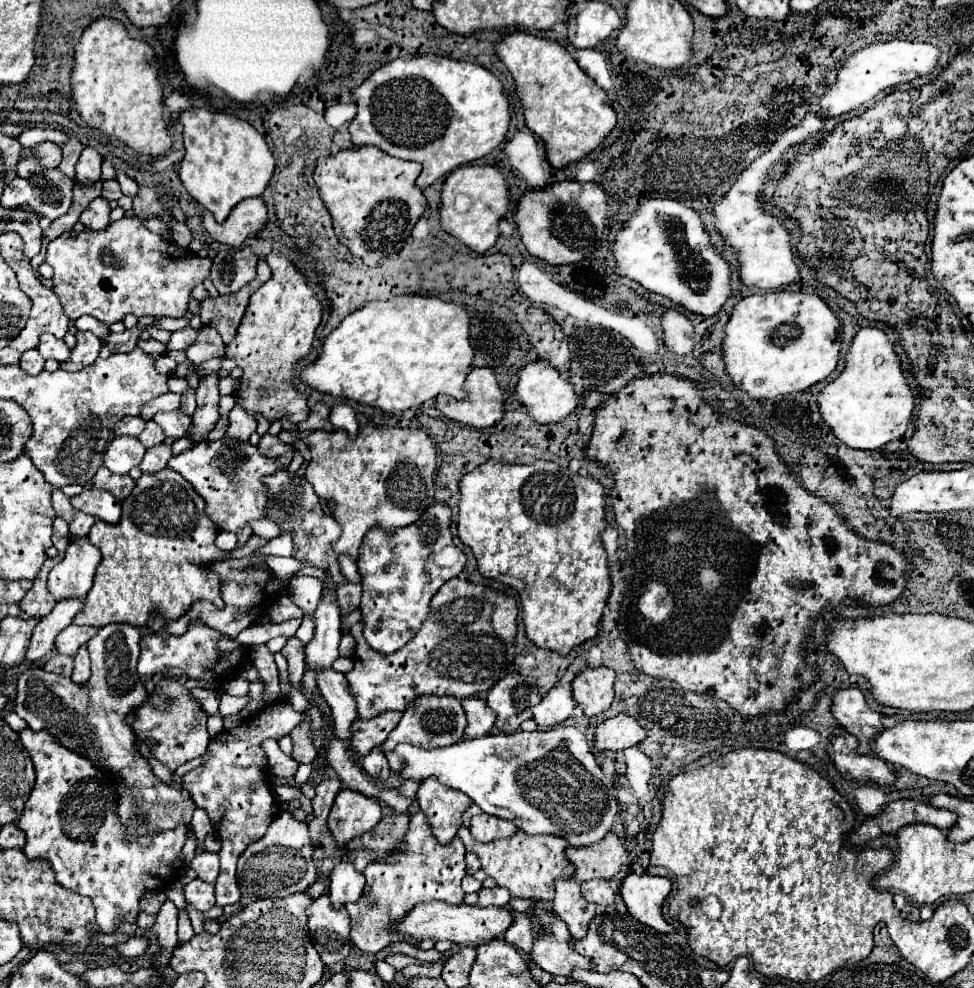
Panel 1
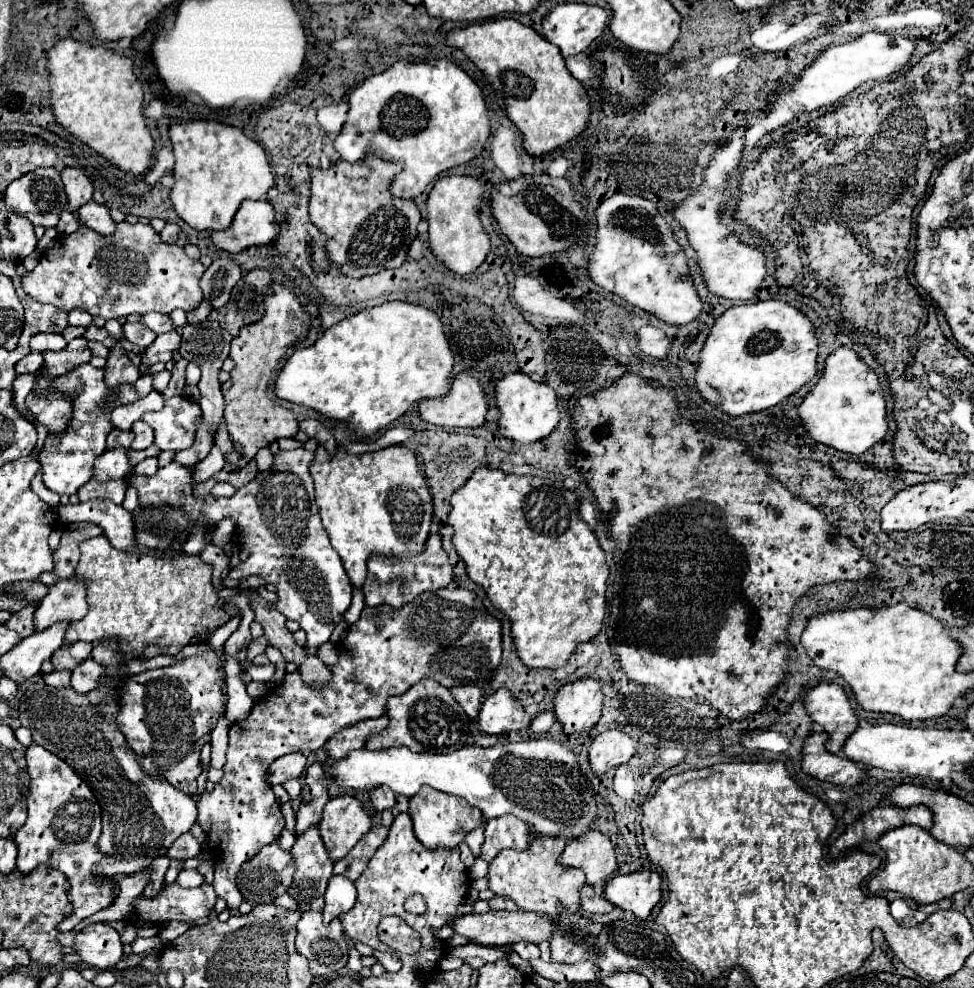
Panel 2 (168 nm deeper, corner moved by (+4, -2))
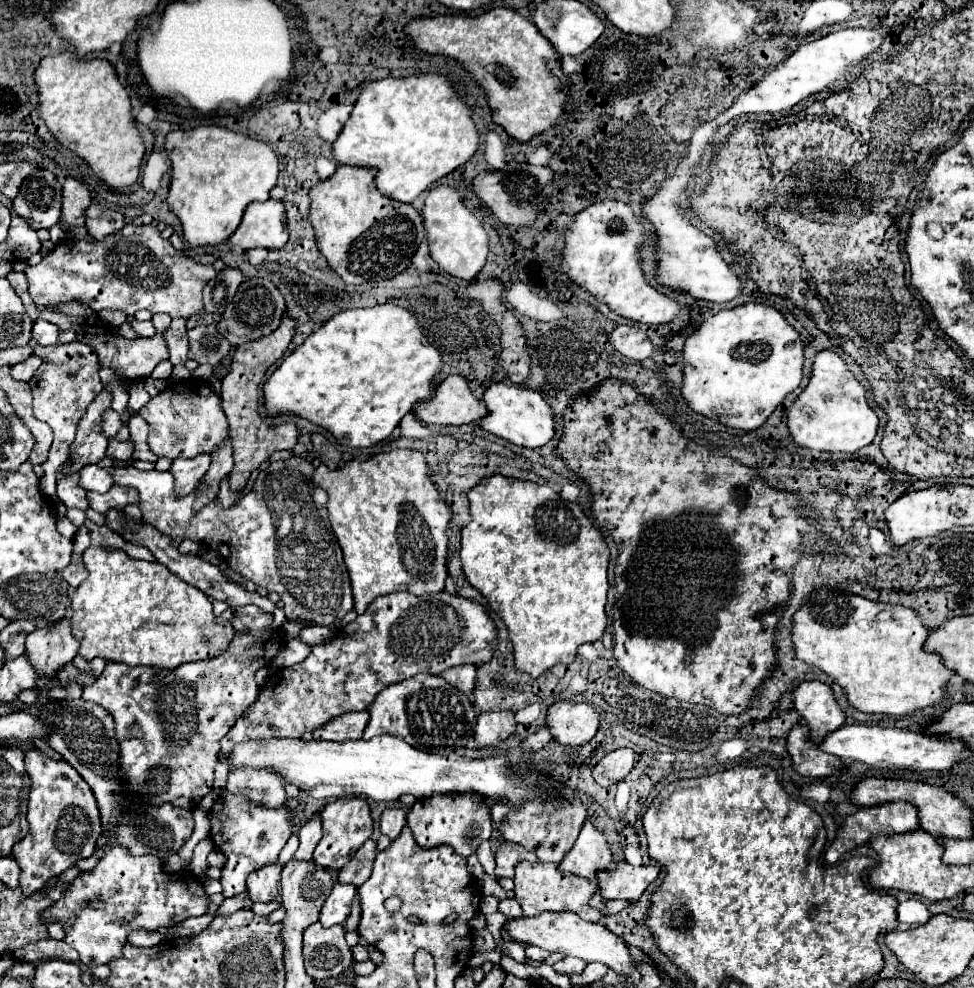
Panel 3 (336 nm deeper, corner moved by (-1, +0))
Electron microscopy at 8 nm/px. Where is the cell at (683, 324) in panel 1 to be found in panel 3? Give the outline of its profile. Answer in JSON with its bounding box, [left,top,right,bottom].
[610,324,654,360]

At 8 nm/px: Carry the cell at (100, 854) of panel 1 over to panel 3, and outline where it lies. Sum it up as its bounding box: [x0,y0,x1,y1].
[12,748,102,894]

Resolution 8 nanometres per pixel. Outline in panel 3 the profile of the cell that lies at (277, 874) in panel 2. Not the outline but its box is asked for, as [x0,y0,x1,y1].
[248,862,282,902]

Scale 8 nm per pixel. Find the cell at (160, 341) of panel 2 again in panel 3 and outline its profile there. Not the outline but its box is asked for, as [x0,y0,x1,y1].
[50,302,168,380]

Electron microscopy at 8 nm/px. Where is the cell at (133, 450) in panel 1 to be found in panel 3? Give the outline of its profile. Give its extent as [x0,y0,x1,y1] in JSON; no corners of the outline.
[80,464,114,492]

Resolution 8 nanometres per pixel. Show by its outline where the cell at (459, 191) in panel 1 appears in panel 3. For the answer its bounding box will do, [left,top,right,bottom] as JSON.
[422,186,488,280]

